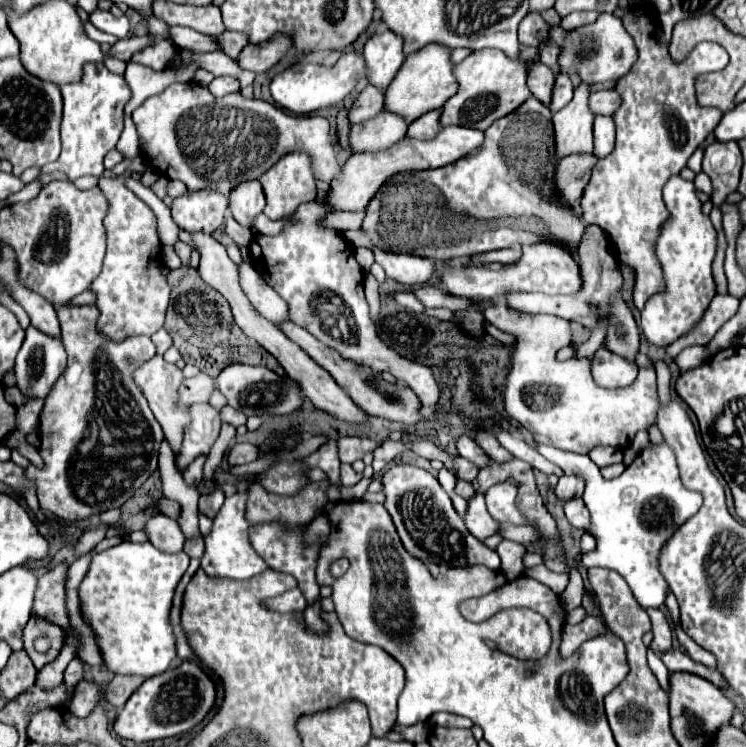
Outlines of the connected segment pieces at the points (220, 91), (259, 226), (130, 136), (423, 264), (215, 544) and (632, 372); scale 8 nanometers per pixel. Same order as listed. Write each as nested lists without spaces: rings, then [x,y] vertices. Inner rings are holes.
[[[221,76],[221,78],[215,78],[209,84],[209,90],[213,92],[213,96],[225,96],[225,94],[237,92],[239,90],[239,80],[233,78],[233,76]]]
[[[263,213],[253,221],[253,229],[261,234],[277,235],[285,226],[285,220],[273,221]]]
[[[125,118],[125,130],[121,134],[121,140],[117,142],[117,150],[123,154],[125,160],[133,160],[139,154],[139,138],[137,138],[137,130],[131,118]]]
[[[373,246],[371,250],[375,256],[375,262],[383,266],[387,276],[401,282],[407,288],[425,284],[433,274],[431,258],[421,258],[413,254],[397,254],[397,252],[377,248],[377,246]]]
[[[237,492],[235,496],[227,498],[221,510],[217,512],[215,524],[211,532],[205,536],[205,554],[201,558],[201,568],[207,572],[207,576],[247,580],[269,568],[267,562],[255,552],[255,548],[251,548],[249,520],[245,518],[245,506],[247,506],[247,492]]]
[[[599,348],[591,358],[593,378],[603,388],[625,388],[637,378],[637,364]]]

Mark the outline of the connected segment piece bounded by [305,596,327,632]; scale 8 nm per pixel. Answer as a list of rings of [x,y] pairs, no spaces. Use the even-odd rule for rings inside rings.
[[[321,596],[319,600],[311,606],[311,608],[305,608],[305,622],[309,624],[309,628],[315,628],[315,630],[327,630],[325,624],[321,622]]]

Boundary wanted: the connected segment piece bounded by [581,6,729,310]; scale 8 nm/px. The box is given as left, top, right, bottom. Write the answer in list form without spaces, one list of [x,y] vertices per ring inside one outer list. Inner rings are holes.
[[[633,6],[631,10],[617,10],[615,14],[633,36],[639,48],[639,60],[631,72],[617,82],[617,92],[621,94],[623,104],[613,116],[617,126],[615,148],[593,168],[591,180],[581,198],[581,212],[587,224],[597,224],[609,234],[615,244],[617,260],[629,264],[637,272],[633,298],[635,306],[643,310],[649,296],[665,292],[661,264],[657,264],[653,252],[663,224],[669,222],[661,188],[669,176],[679,174],[685,168],[689,156],[723,116],[717,108],[701,108],[697,104],[693,80],[699,72],[725,68],[729,56],[719,44],[701,42],[689,54],[685,64],[675,64],[669,58],[667,48],[655,38],[657,14],[651,8]],[[635,16],[641,16],[641,20],[635,20]]]

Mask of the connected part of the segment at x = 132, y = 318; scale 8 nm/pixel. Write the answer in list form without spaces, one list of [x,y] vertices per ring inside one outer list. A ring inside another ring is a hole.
[[[127,170],[119,178],[99,178],[99,188],[105,192],[109,202],[109,212],[103,222],[107,230],[107,254],[103,260],[103,270],[93,280],[89,290],[95,294],[95,306],[99,310],[97,330],[105,340],[113,342],[139,334],[155,334],[163,326],[171,292],[163,276],[157,216],[125,186],[129,176],[131,172]]]

